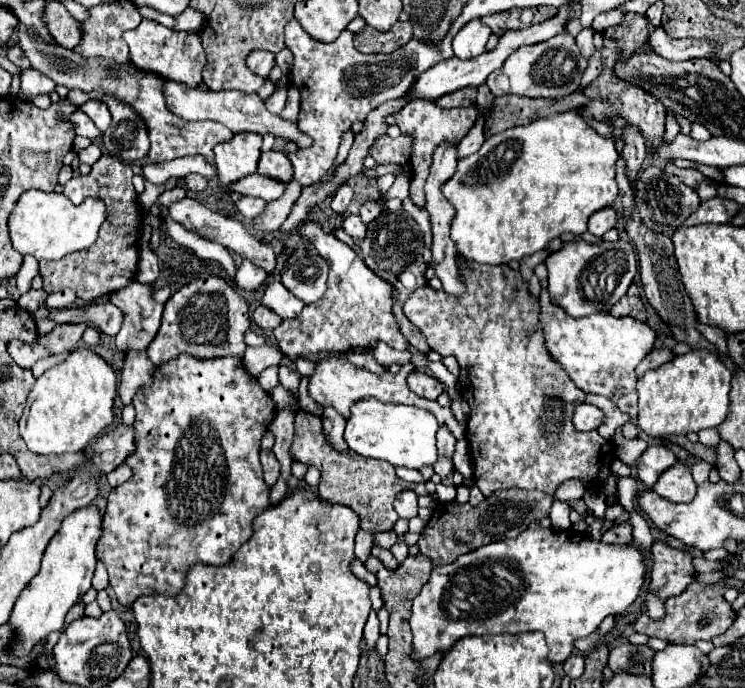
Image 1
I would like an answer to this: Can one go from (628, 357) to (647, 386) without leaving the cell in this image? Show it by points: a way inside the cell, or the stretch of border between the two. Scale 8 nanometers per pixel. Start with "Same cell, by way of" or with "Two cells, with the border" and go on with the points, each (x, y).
Two cells, with the border (635, 422), (637, 419), (639, 402), (639, 394), (637, 391), (637, 379)

